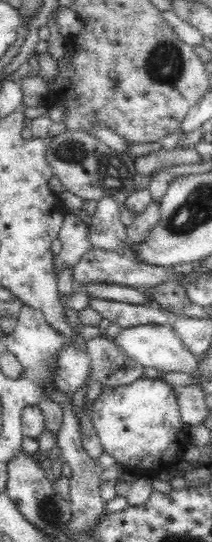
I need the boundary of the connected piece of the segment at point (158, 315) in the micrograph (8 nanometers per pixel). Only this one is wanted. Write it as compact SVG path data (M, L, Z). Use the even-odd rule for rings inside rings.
M93 294L88 295L87 307L97 310L103 318L110 319L113 324L125 328L147 324L169 324L171 315L159 308L157 304L131 305L103 299Z

